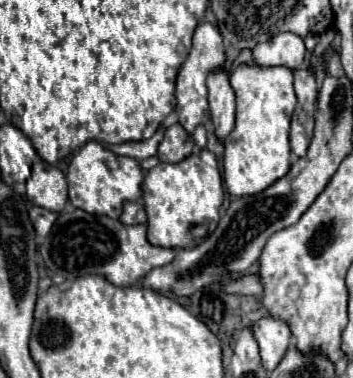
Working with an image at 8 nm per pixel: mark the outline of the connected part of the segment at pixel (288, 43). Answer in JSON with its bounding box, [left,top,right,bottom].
[253,33,305,69]

